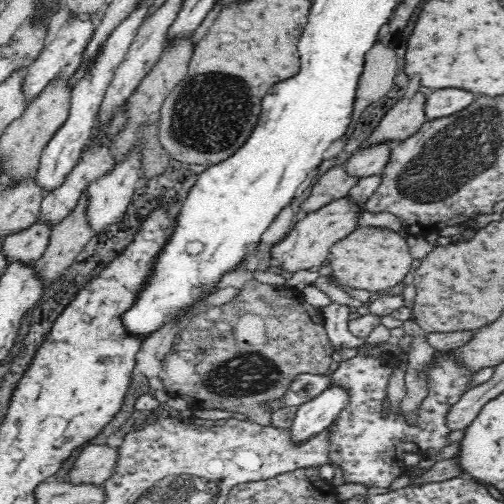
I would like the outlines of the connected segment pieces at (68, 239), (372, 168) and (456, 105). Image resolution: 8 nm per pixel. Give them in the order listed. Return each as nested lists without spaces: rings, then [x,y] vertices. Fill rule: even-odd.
[[[84,187],[77,205],[51,227],[49,244],[44,254],[34,261],[36,271],[42,277],[42,288],[59,278],[94,233],[88,221],[88,187]]]
[[[384,142],[355,152],[342,165],[346,175],[357,178],[358,181],[362,178],[381,175],[386,168],[391,146],[394,145],[394,142]]]
[[[438,90],[432,92],[430,98],[425,100],[425,118],[427,120],[438,120],[452,116],[456,112],[464,110],[470,103],[474,102],[476,96],[464,90]]]

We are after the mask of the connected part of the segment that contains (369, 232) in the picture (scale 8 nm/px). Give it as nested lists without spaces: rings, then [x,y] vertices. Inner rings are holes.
[[[358,226],[346,238],[332,246],[327,264],[341,285],[378,293],[389,290],[396,284],[403,285],[410,279],[417,263],[410,254],[407,242],[398,233],[383,227]]]

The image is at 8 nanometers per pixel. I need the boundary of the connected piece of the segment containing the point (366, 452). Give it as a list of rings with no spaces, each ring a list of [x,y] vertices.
[[[436,354],[433,358],[436,365],[427,370],[430,388],[419,411],[418,426],[408,426],[402,414],[394,417],[390,413],[387,419],[382,419],[382,401],[394,370],[393,359],[355,356],[331,369],[331,386],[344,386],[351,390],[350,405],[330,426],[333,441],[330,459],[343,468],[343,478],[348,483],[364,482],[369,487],[388,488],[404,472],[401,461],[404,452],[427,457],[432,452],[438,454],[449,445],[447,437],[451,432],[445,425],[446,414],[466,392],[467,383],[474,372],[458,367],[449,356],[439,358]]]

